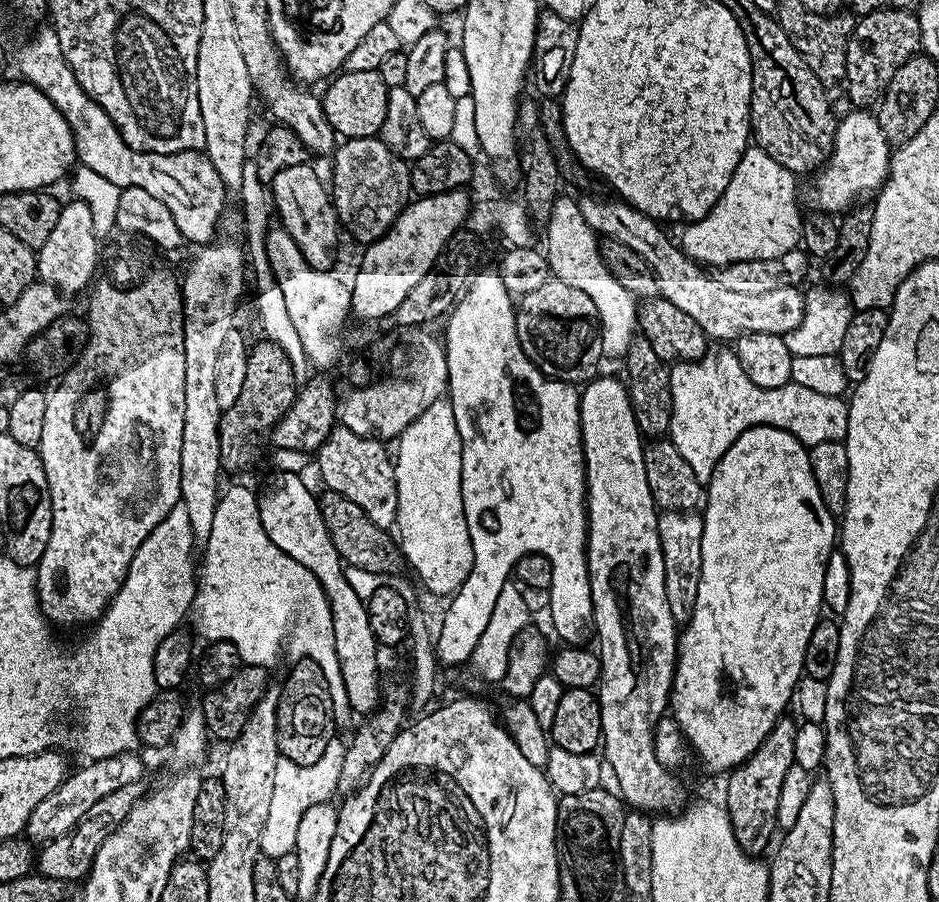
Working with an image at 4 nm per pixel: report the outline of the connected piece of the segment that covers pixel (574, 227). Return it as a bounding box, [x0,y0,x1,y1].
[546,194,637,322]

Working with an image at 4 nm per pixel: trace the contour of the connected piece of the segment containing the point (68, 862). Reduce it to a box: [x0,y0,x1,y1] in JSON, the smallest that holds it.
[38,783,146,882]

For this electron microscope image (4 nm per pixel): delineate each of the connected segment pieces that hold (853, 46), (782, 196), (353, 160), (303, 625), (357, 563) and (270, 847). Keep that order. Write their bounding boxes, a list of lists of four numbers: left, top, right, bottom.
[[844,8,920,110],[678,146,802,266],[330,136,413,246],[196,488,350,725],[318,491,406,578],[260,736,347,860]]

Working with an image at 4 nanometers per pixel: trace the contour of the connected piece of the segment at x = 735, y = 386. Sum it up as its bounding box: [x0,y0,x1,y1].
[670,350,848,482]

